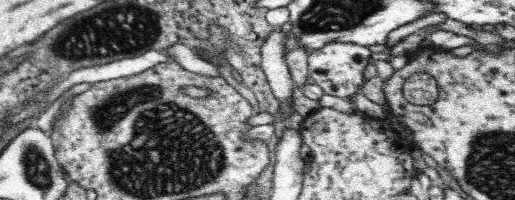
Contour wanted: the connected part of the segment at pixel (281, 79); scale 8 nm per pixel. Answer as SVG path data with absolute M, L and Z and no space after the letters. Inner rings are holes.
M279 27L274 29L266 39L264 45L260 47L260 55L262 56L262 69L270 82L270 88L274 96L278 99L280 120L290 117L295 111L291 107L293 102L293 88L297 86L290 77L290 72L285 62L283 51L288 40L288 32L281 30Z

